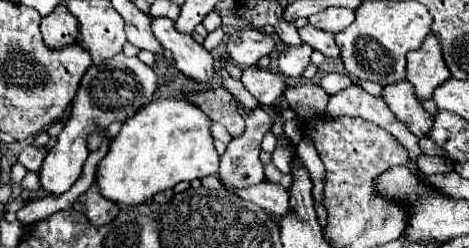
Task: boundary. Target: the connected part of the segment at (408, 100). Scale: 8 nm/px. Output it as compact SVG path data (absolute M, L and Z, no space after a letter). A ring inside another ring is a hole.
M399 81L383 89L383 99L395 117L407 125L407 129L417 137L427 137L433 127L433 117L421 107L411 91L411 83Z

